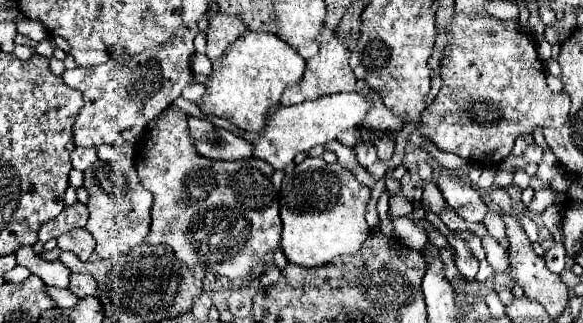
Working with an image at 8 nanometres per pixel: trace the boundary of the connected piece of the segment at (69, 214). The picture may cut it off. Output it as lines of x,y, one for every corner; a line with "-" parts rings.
75,203
71,207
65,207
55,219
41,225
39,241
45,243
45,241
49,241
53,237
59,237
59,235
71,231
71,229
85,227
85,223
87,223
87,207
83,203

